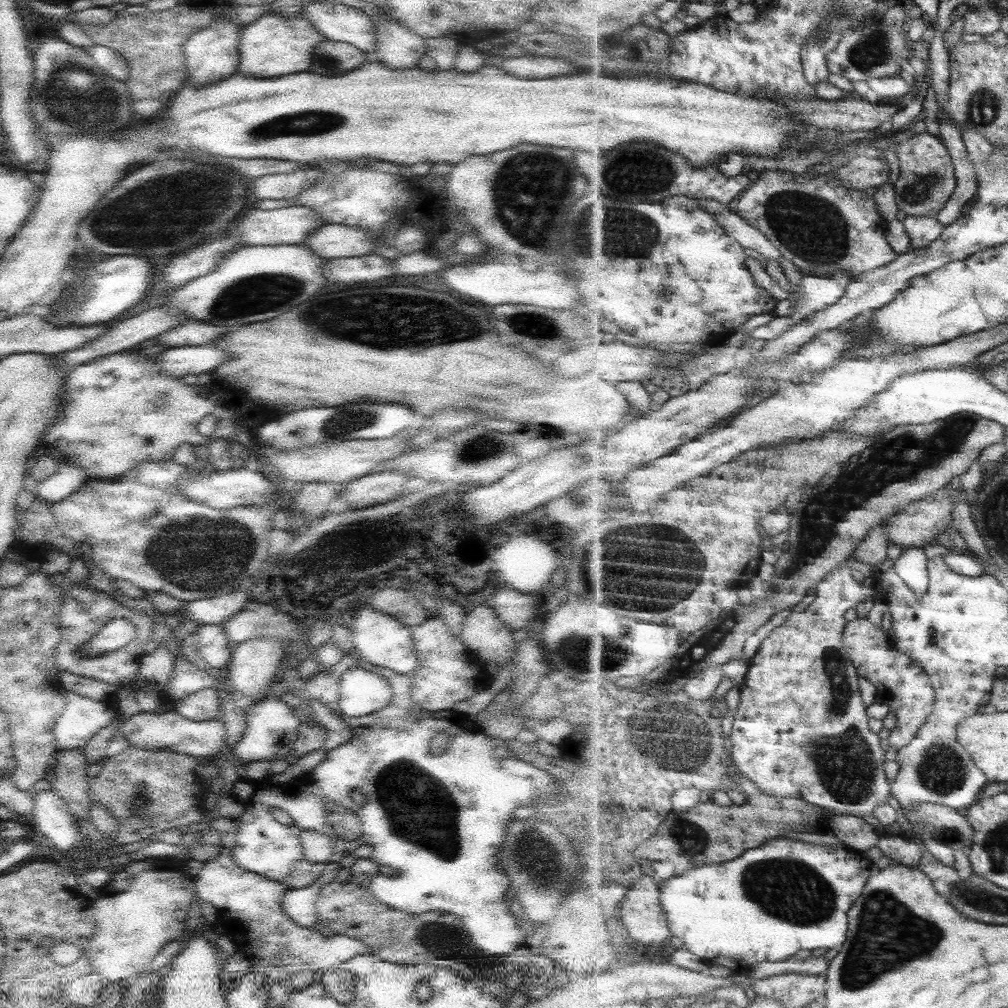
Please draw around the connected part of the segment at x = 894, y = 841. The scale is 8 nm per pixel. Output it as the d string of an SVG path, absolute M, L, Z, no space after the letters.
M900 836L881 837L877 848L894 864L917 868L922 860L921 848L917 840L902 839Z

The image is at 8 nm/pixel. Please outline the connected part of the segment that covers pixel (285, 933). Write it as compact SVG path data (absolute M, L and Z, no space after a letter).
M221 846L219 855L203 864L193 880L196 895L201 902L210 902L216 908L216 918L222 923L223 933L249 960L250 971L263 974L267 987L289 980L289 976L297 972L325 972L338 968L339 964L351 960L353 956L373 954L366 944L349 935L324 937L318 927L299 926L281 906L281 899L287 894L289 886L237 867L231 848Z

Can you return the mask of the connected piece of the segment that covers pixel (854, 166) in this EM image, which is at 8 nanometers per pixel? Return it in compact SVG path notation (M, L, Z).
M861 153L852 156L846 165L835 170L836 178L847 188L867 190L880 188L889 178L889 164L884 157L867 158Z

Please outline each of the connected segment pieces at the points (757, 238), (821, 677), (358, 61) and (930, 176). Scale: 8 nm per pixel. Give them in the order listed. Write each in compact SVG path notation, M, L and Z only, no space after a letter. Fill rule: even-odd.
M701 199L699 201L705 209L716 216L719 223L727 229L729 236L745 248L756 250L765 259L781 260L781 257L784 257L771 239L767 238L761 229L751 226L742 216L739 216L733 206L716 200Z
M842 564L816 586L814 601L804 611L799 613L792 612L782 625L775 628L765 638L757 654L748 660L750 667L744 684L739 687L741 697L730 734L730 740L733 744L731 757L732 762L738 768L738 772L752 780L763 793L780 798L803 798L803 800L807 800L811 804L817 804L821 808L828 809L833 814L857 817L870 816L880 806L881 802L888 802L887 800L889 800L889 796L892 794L892 783L889 784L885 768L883 768L886 760L885 750L881 748L881 740L879 740L877 733L870 728L867 706L861 700L861 692L859 692L858 668L853 664L848 651L844 647L844 634L847 627L847 620L843 618L845 612L866 600L880 600L882 596L881 589L876 589L876 591L874 589L872 593L871 586L861 586L859 576L846 567L845 564Z
M325 39L314 49L309 70L315 72L315 62L317 62L317 74L341 76L341 74L351 72L367 62L365 54L352 44Z
M923 131L911 140L905 140L898 148L897 155L901 175L894 184L896 201L907 216L936 217L949 202L958 185L952 156L947 146L928 131Z

